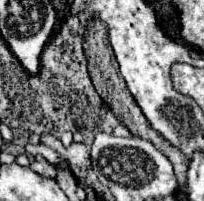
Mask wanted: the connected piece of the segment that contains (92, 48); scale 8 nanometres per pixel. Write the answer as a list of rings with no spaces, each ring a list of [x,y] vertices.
[[[90,19],[90,21],[88,21],[88,27],[86,27],[86,33],[84,33],[84,43],[82,43],[82,45],[84,45],[84,55],[86,55],[86,59],[88,59],[88,73],[90,73],[90,79],[92,79],[92,85],[94,85],[94,89],[96,89],[96,93],[98,93],[98,95],[102,97],[102,101],[112,109],[112,113],[132,131],[132,135],[138,135],[138,137],[142,137],[142,139],[152,141],[152,143],[170,159],[178,183],[184,185],[184,183],[186,183],[186,169],[188,169],[188,165],[186,165],[186,161],[184,161],[186,157],[182,155],[182,151],[180,151],[178,147],[170,145],[158,131],[154,131],[154,129],[150,127],[150,123],[146,121],[146,117],[142,115],[142,111],[138,109],[134,97],[128,93],[128,89],[126,89],[126,85],[124,85],[124,81],[122,81],[122,75],[120,75],[120,71],[118,71],[118,63],[116,63],[116,57],[114,57],[114,53],[112,53],[110,41],[108,41],[106,23],[102,23],[100,19]]]

